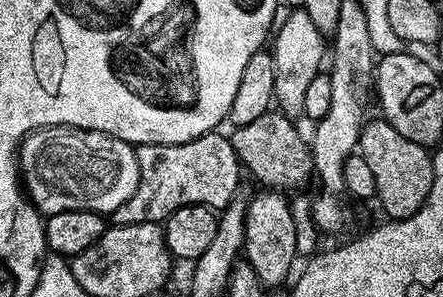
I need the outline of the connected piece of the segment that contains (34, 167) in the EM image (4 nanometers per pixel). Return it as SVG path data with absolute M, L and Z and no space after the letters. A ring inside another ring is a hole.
M47 126L44 130L33 130L24 138L19 147L19 178L23 183L23 189L29 196L29 201L41 211L42 215L58 214L68 210L93 210L102 216L112 215L119 204L123 204L135 192L135 184L139 184L139 164L137 163L137 151L130 143L121 138L113 138L98 130L75 130L67 126Z

